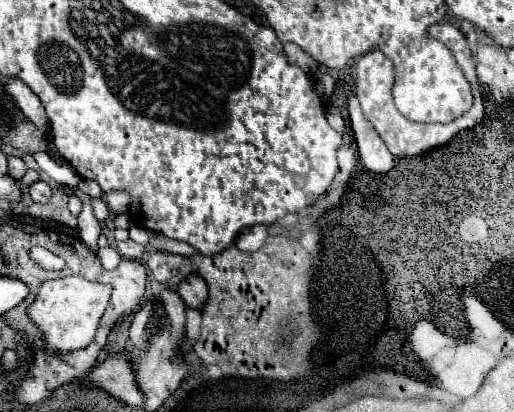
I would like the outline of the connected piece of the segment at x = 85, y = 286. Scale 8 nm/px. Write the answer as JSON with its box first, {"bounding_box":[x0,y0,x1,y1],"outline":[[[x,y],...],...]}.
{"bounding_box":[28,276,110,356],"outline":[[[78,276],[44,282],[34,302],[28,306],[28,316],[42,334],[46,352],[52,356],[66,356],[68,352],[86,348],[98,330],[98,322],[106,310],[108,298],[110,286],[90,282]]]}

